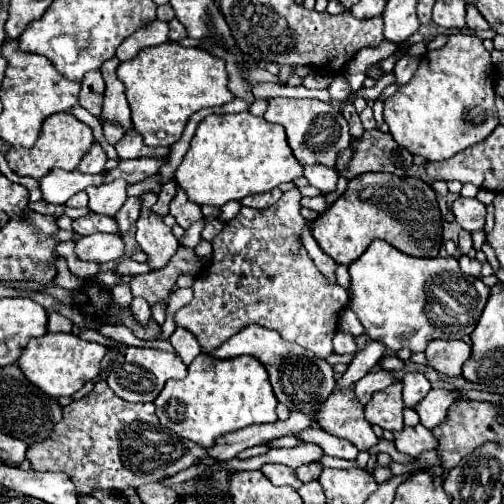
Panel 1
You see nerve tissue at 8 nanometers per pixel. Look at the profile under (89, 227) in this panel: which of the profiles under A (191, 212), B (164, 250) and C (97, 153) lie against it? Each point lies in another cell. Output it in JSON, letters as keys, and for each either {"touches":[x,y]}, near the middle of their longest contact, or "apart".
{"A":"apart","B":"apart","C":"apart"}

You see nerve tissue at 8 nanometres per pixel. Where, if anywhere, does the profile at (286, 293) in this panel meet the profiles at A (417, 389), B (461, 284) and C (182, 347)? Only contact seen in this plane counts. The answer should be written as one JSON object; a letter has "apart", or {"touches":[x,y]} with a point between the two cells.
{"A":"apart","B":{"touches":[348,297]},"C":{"touches":[193,334]}}

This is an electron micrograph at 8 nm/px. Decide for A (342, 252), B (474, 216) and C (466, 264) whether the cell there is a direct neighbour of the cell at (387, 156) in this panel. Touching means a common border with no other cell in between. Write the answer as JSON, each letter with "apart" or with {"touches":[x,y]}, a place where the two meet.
{"A":{"touches":[379,171]},"B":"apart","C":"apart"}

